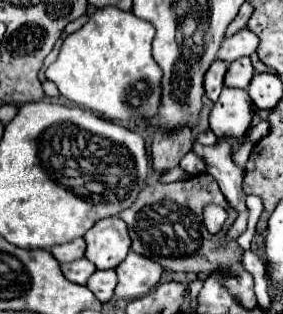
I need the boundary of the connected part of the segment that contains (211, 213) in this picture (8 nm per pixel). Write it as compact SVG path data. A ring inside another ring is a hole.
M210 204L204 208L203 211L203 224L209 227L211 233L219 233L225 219L228 218L228 214L225 209L221 209L220 206Z

